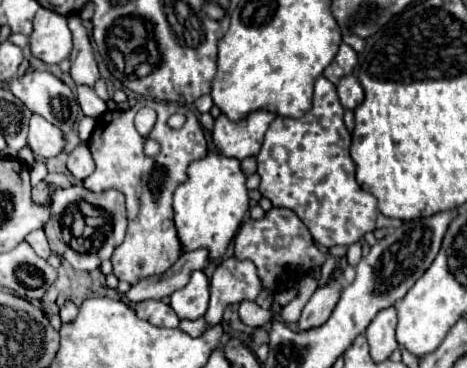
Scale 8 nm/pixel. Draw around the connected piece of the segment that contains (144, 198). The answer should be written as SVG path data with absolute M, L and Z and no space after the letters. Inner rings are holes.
M140 98L128 110L108 110L102 116L98 116L96 128L88 140L88 148L92 150L96 170L84 180L84 186L90 192L104 192L114 188L126 196L128 232L124 242L112 254L114 276L118 280L136 284L144 278L164 274L184 252L174 226L172 194L176 186L188 178L186 176L188 164L204 158L208 152L206 136L196 114L180 104ZM142 106L150 106L158 112L158 120L150 132L150 138L162 146L162 152L154 158L144 156L142 150L146 138L142 138L134 128L134 116ZM176 112L182 112L186 116L186 124L180 130L172 130L168 126L168 118Z

